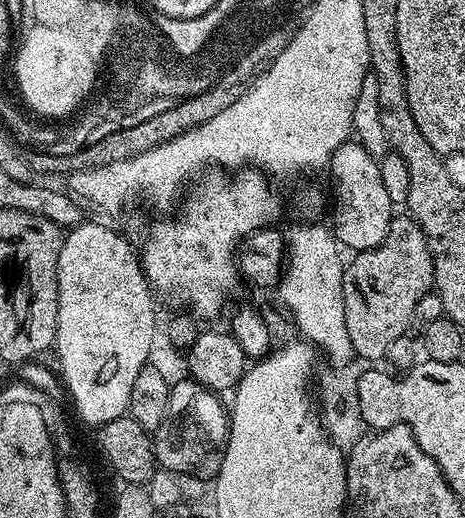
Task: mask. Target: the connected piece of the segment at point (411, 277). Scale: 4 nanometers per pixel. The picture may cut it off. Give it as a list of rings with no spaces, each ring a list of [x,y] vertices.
[[[398,215],[389,223],[387,238],[379,246],[368,248],[366,252],[356,253],[353,261],[345,264],[343,274],[343,306],[347,314],[347,334],[351,338],[351,346],[358,357],[365,360],[381,360],[387,346],[395,342],[395,338],[406,335],[410,331],[415,302],[419,298],[430,295],[433,283],[433,259],[425,241],[423,230],[408,215]]]

